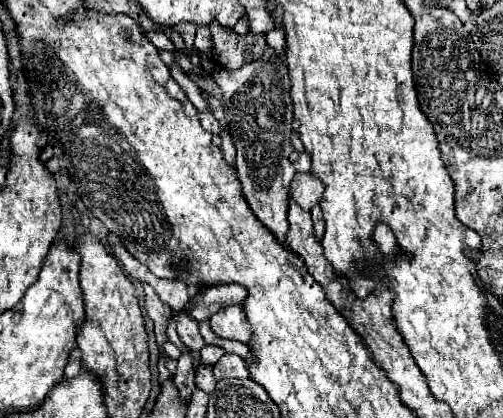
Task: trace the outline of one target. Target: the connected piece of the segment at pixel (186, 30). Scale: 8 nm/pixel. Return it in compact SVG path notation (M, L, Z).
M186 22L186 24L178 24L178 26L174 26L174 30L182 34L182 38L184 38L184 42L186 42L186 50L188 50L187 53L190 52L194 45L196 26L190 24L190 22Z

